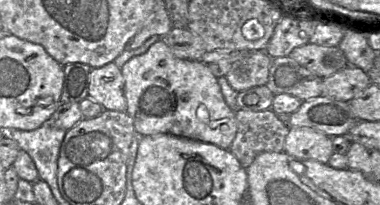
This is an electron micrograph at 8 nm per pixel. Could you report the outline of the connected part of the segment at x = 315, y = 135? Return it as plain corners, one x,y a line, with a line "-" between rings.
290,127
284,152
298,159
313,159
325,164
334,153
332,138
309,127

